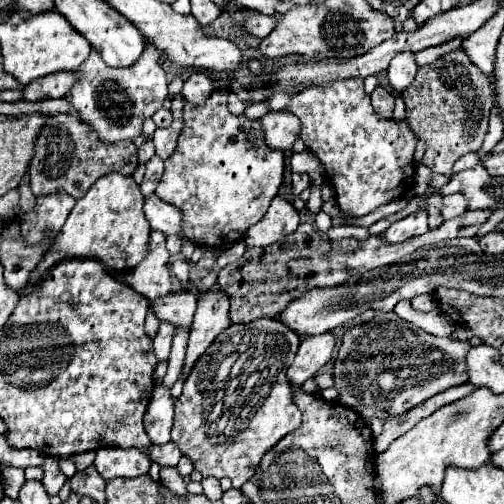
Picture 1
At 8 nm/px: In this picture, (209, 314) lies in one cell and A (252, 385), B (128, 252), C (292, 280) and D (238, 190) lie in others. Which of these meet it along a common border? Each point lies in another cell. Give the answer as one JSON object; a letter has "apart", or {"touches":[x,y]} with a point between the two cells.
{"A":{"touches":[206,350]},"B":"apart","C":{"touches":[228,302]},"D":"apart"}

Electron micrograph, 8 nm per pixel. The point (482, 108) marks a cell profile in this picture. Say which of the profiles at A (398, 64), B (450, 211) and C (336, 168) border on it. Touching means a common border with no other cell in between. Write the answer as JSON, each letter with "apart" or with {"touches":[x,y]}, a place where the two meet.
{"A":{"touches":[412,81]},"B":"apart","C":{"touches":[410,129]}}

